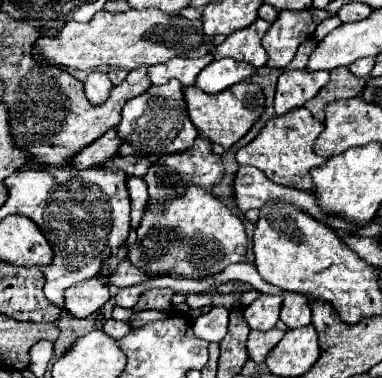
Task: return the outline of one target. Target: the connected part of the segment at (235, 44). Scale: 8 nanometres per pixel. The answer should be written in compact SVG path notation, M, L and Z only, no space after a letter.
M256 20L244 30L234 32L230 38L226 38L220 46L214 48L214 58L234 58L244 60L256 68L264 66L268 62L266 50L262 48L262 38L268 32L270 24L266 20Z

